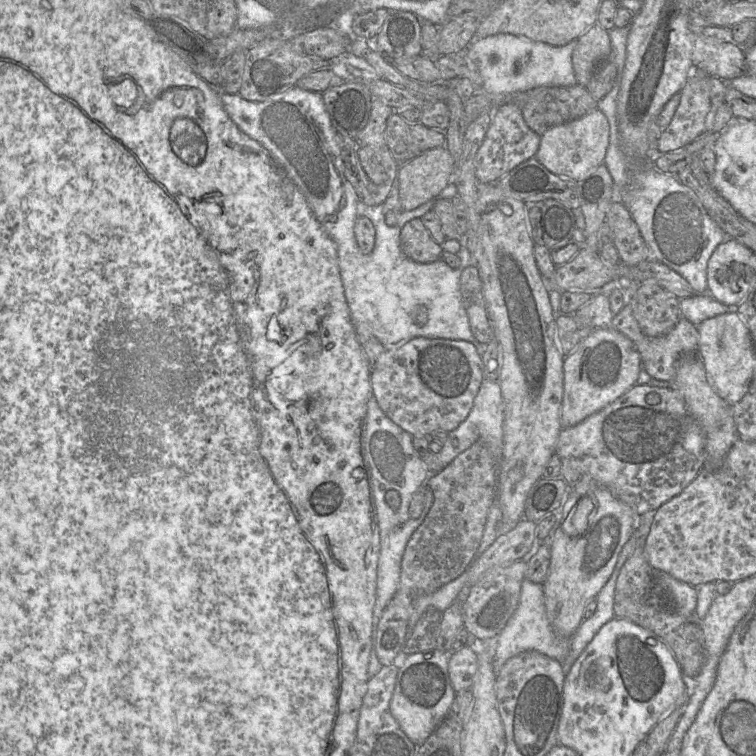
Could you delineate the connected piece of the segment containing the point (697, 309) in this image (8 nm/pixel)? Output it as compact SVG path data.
M709 293L681 298L679 306L681 317L686 318L696 326L708 318L727 313L736 308L718 302Z

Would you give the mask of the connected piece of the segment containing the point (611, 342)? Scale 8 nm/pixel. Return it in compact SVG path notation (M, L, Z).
M612 326L596 328L579 346L564 357L564 391L560 418L563 427L574 426L636 385L643 368L633 342Z

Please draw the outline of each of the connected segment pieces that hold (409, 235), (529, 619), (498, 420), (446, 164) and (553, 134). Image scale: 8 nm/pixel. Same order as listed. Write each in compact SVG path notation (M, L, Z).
M420 218L407 222L400 233L403 253L418 263L431 263L441 259L443 249L431 237Z
M524 579L518 607L497 637L493 659L494 673L497 675L508 659L525 651L536 651L563 662L568 655L569 646L570 638L558 636L550 625L545 608L543 585Z
M484 380L482 381L479 391L474 399L473 407L467 418L454 430L447 432L448 438L442 445L441 451L437 454L443 467L451 463L459 454L469 449L479 438L487 443L490 450L496 456L499 465L499 459L502 452L503 444L503 421L504 421L504 402L498 381Z
M437 147L408 161L398 170L399 196L404 210L409 211L439 197L441 191L452 182L455 162L449 150Z
M594 109L580 118L549 127L540 137L535 157L550 172L578 181L589 175L600 164L604 164L609 140L608 119L599 109Z

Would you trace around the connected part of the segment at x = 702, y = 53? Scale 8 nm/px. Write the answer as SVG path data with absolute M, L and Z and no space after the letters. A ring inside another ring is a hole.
M693 32L692 62L697 68L723 81L741 76L746 70L745 52L735 42L706 41Z

